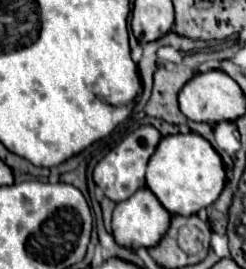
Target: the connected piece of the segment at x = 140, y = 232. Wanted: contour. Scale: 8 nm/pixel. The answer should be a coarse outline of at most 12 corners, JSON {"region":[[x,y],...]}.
{"region":[[148,187],[120,201],[112,217],[124,247],[152,247],[170,213]]}

